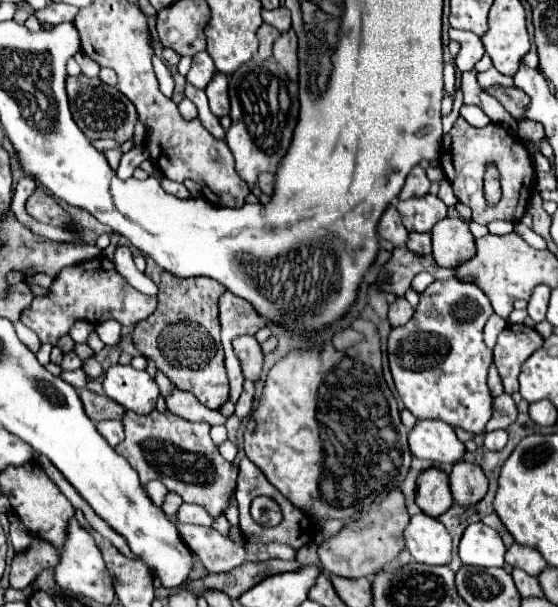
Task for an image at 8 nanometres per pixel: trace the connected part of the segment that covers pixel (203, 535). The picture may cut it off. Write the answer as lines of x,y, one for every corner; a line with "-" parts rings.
176,518
172,520
180,538
184,540
184,544
202,560
202,564
208,568
208,572
230,572
232,568
242,566
244,562
268,562
272,558
280,558
280,560
294,560
296,558
296,550
292,546
286,544
250,544
250,542
232,542
228,536
222,536
218,530
214,528
200,528
200,526
192,526
192,524
182,524

